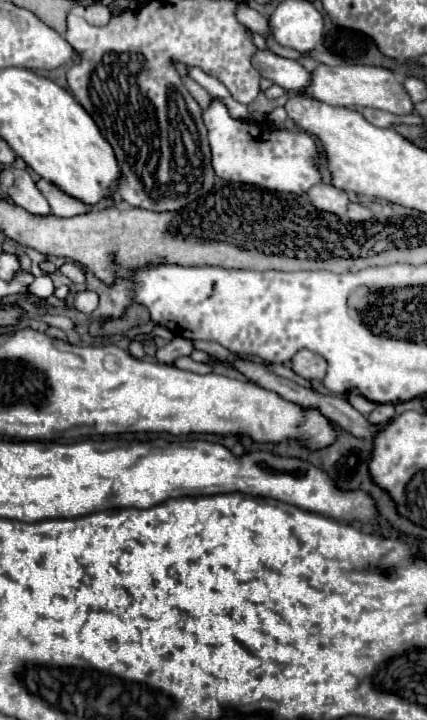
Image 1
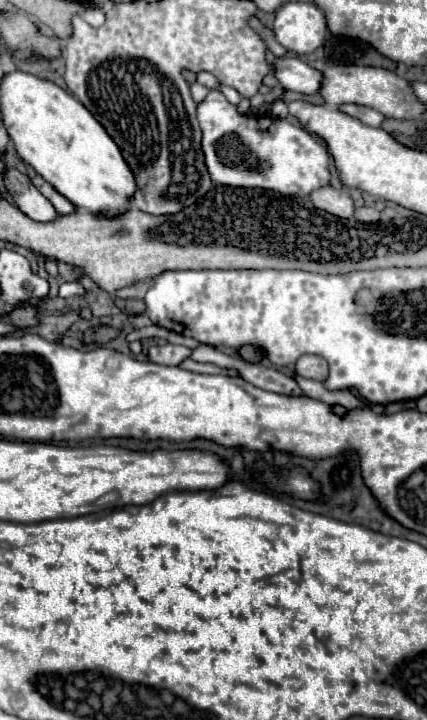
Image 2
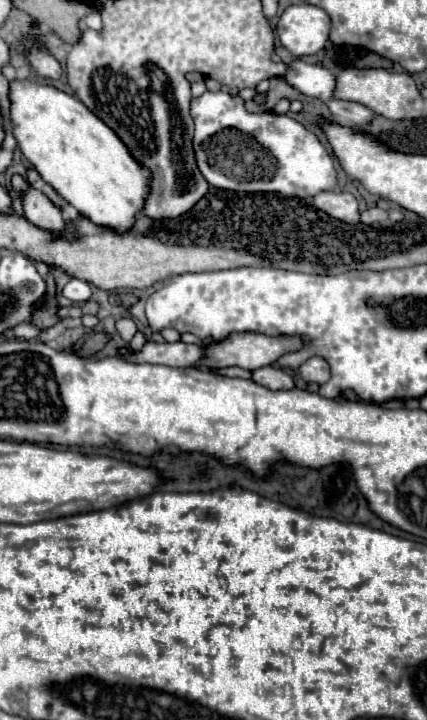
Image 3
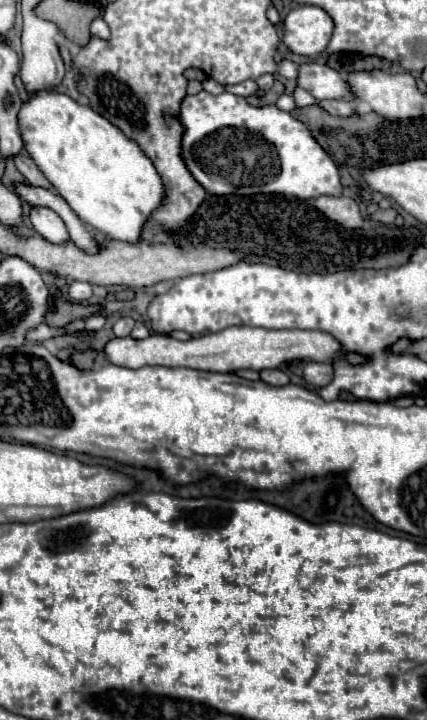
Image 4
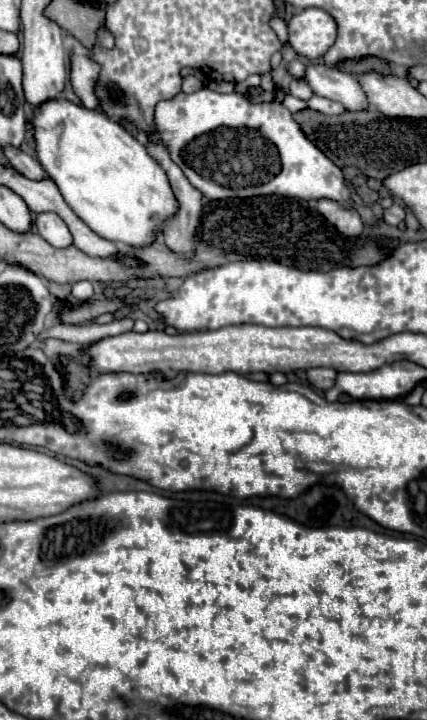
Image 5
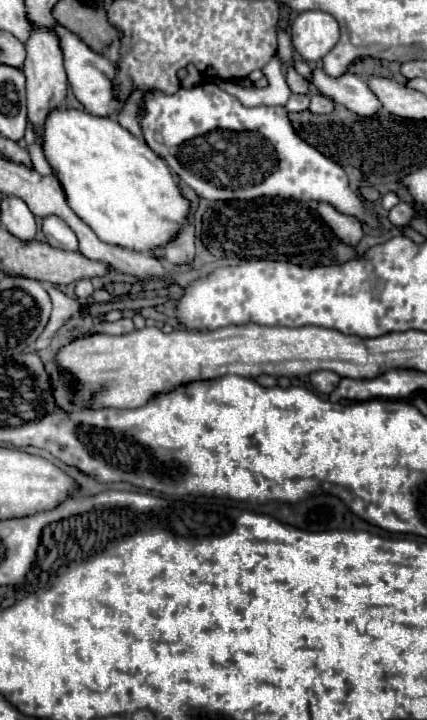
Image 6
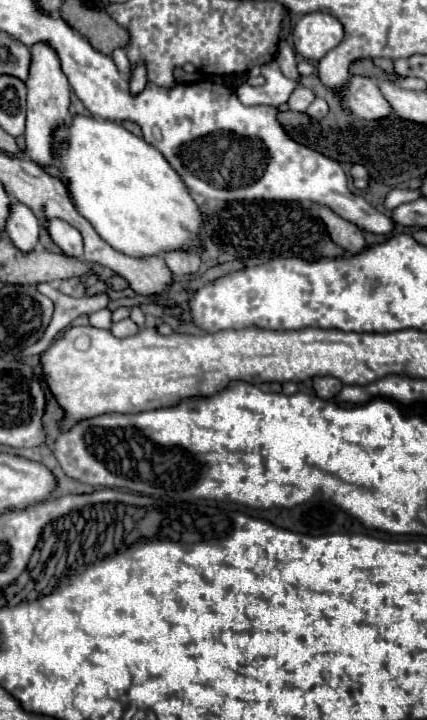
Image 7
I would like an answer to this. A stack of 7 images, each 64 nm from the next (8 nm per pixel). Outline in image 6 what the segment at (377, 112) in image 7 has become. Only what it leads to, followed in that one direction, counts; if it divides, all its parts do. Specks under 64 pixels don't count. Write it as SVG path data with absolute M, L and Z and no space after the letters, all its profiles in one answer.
M316 68L312 72L312 82L324 96L344 104L358 116L372 116L372 112L382 110L382 104L372 88L368 88L368 82L358 74L346 72L338 78L330 78L324 70Z

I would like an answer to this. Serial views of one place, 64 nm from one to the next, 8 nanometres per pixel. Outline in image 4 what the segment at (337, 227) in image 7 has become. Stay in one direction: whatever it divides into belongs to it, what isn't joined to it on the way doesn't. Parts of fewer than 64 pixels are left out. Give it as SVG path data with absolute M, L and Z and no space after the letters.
M320 196L320 198L316 198L316 208L324 216L328 216L336 224L340 224L344 230L358 230L364 224L364 220L360 216L360 210L358 210L358 204L352 198Z

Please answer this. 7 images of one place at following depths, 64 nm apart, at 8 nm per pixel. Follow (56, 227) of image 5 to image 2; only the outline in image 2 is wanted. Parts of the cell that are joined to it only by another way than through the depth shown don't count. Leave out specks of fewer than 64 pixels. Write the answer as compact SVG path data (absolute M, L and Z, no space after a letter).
M6 170L4 174L4 184L6 190L12 194L12 198L16 200L18 208L32 220L36 222L48 222L48 220L56 220L58 212L56 208L52 208L50 200L44 198L30 182L30 178L18 170Z

